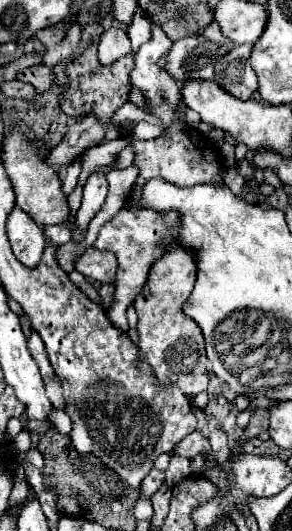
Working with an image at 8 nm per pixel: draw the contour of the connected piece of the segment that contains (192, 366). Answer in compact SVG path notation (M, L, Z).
M172 246L154 262L146 288L136 296L134 308L138 314L138 334L142 358L154 368L162 386L176 384L184 394L198 394L208 388L208 358L204 350L202 328L184 314L182 306L194 290L196 254L186 246Z

